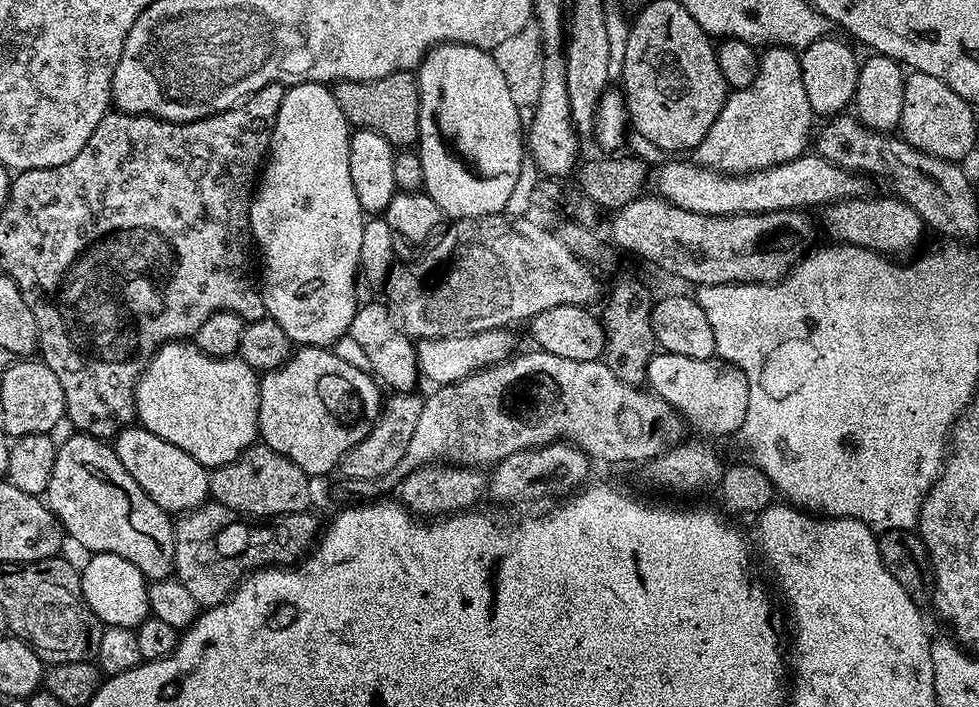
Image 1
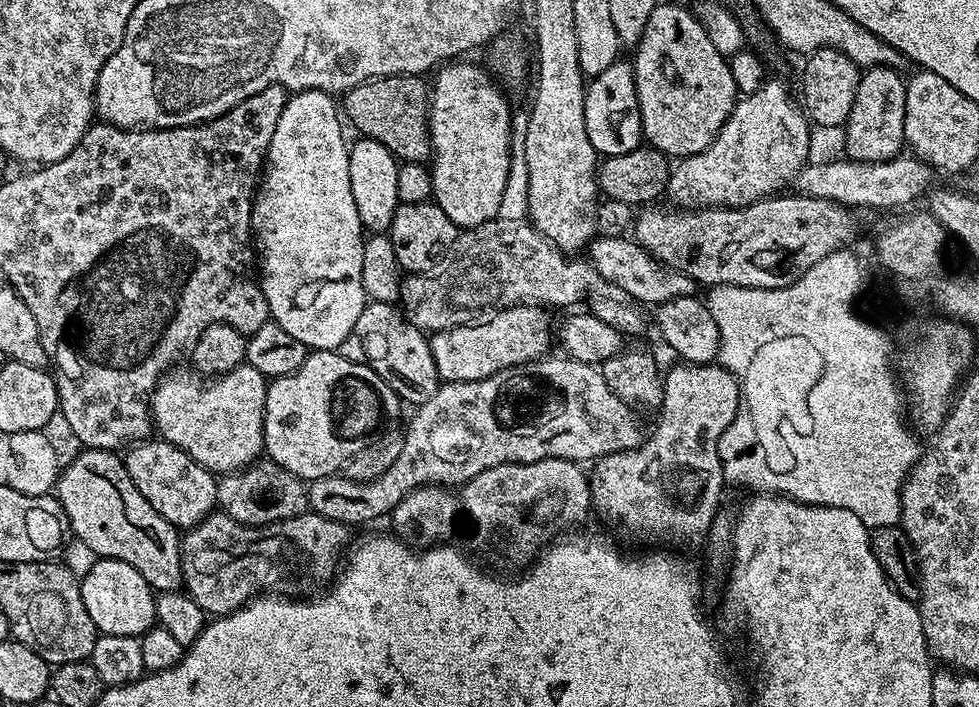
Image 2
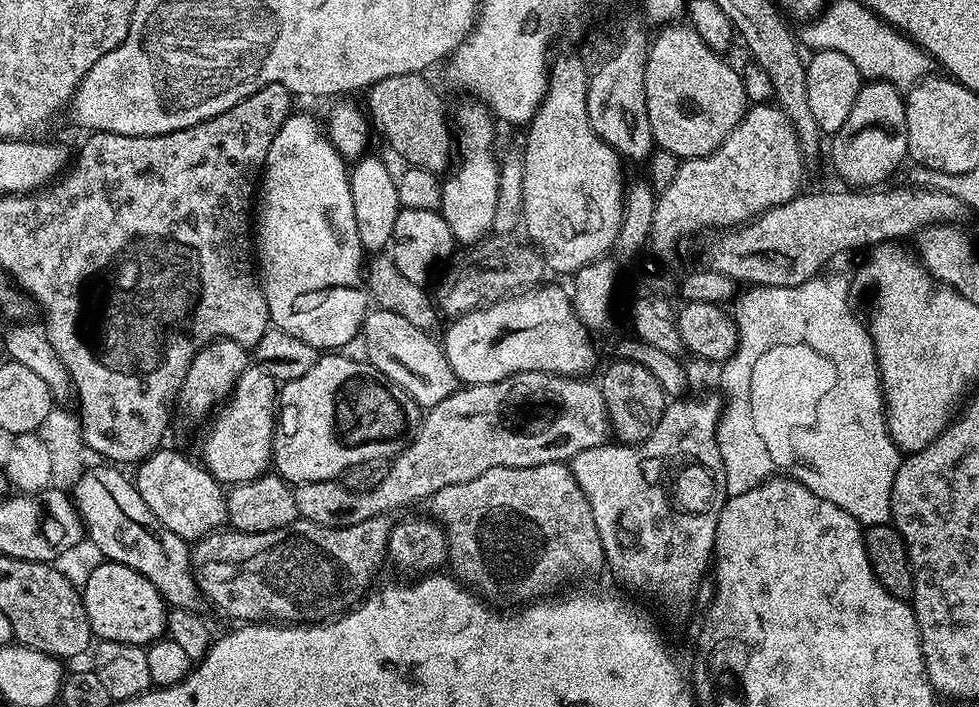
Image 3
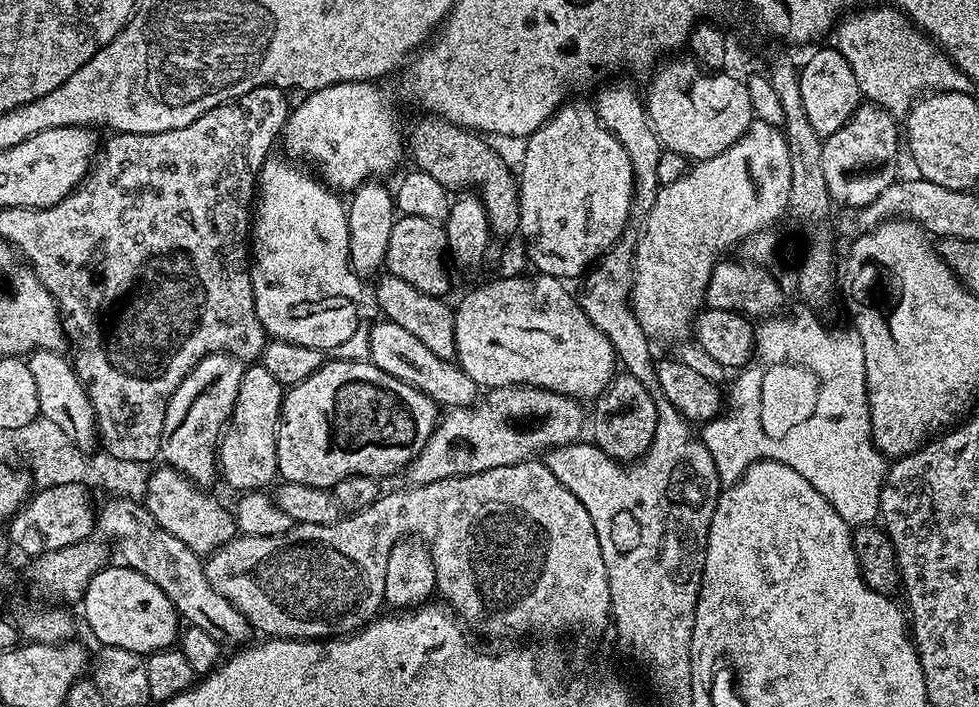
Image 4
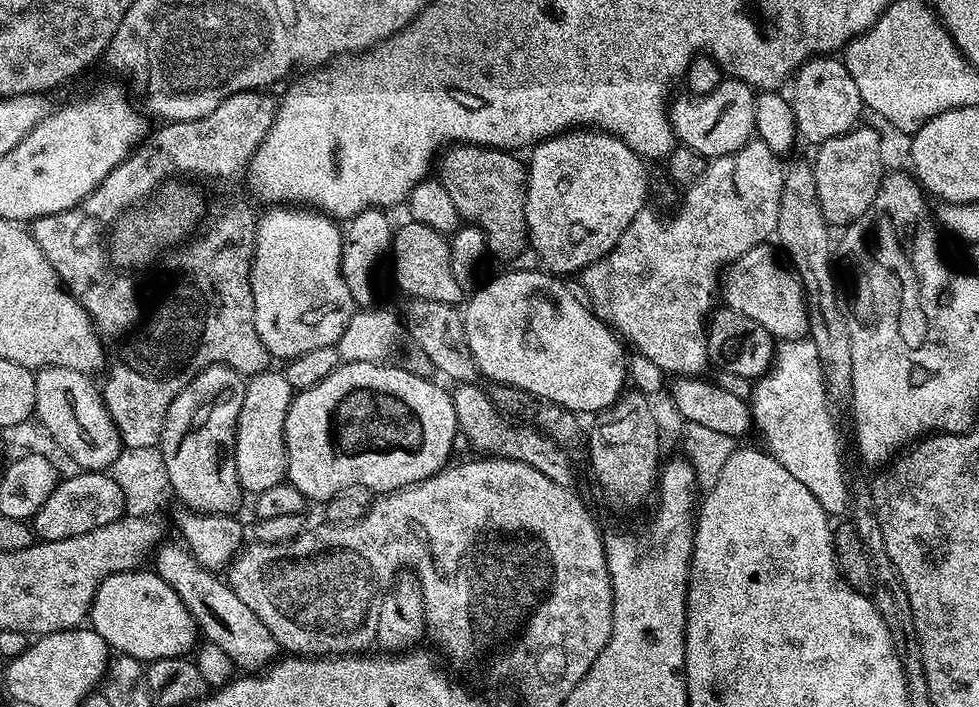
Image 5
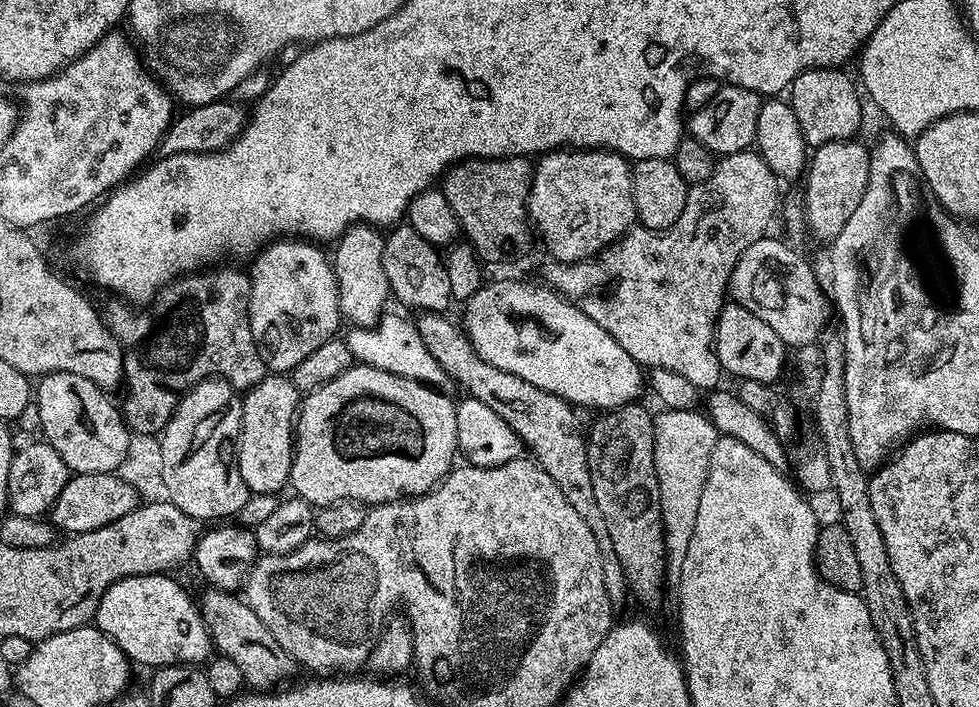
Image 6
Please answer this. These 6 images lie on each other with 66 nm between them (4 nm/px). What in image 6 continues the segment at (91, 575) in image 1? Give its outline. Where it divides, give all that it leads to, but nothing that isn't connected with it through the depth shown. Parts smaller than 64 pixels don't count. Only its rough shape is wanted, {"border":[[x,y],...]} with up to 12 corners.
{"border":[[168,574],[102,594],[95,627],[133,665],[203,665],[200,605]]}

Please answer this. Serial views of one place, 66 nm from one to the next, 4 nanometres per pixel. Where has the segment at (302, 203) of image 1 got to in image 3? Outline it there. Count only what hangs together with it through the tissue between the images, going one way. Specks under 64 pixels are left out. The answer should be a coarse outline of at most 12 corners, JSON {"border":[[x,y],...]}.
{"border":[[293,111],[254,212],[268,319],[317,350],[370,297],[349,165]]}

